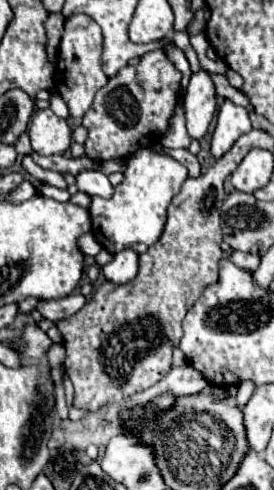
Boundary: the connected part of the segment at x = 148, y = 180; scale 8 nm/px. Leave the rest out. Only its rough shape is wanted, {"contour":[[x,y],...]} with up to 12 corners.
{"contour":[[143,147],[111,199],[93,197],[93,237],[145,253],[187,167]]}

